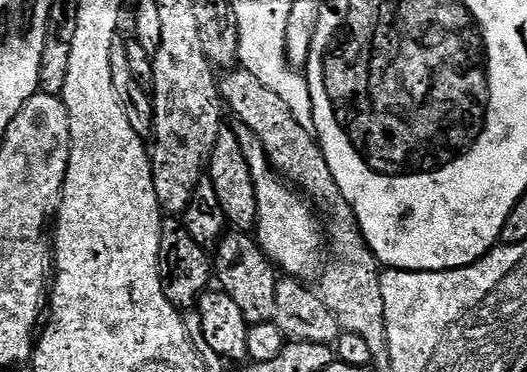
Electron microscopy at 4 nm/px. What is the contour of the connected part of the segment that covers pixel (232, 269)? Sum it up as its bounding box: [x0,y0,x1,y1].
[212,232,279,326]

